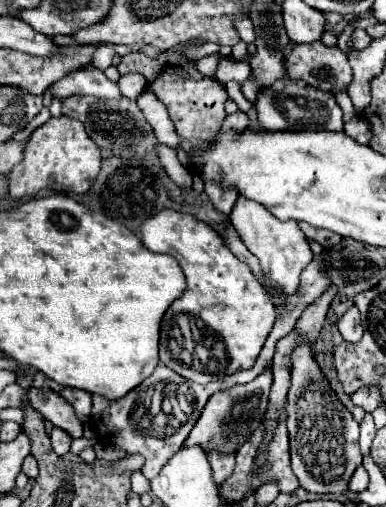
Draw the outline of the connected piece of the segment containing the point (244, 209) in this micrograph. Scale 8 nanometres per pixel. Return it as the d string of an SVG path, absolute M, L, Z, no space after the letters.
M242 194L238 196L232 212L230 212L230 220L232 226L236 228L236 232L240 234L242 242L248 246L248 250L258 256L260 266L264 270L264 276L268 278L268 282L276 282L284 288L284 298L282 304L276 306L276 312L280 314L284 310L284 302L290 294L296 294L298 284L300 284L300 274L302 270L312 262L312 250L308 246L308 240L304 236L304 232L298 228L298 222L288 220L288 222L280 222L276 216L270 214L268 208L264 208L262 204L244 198Z

